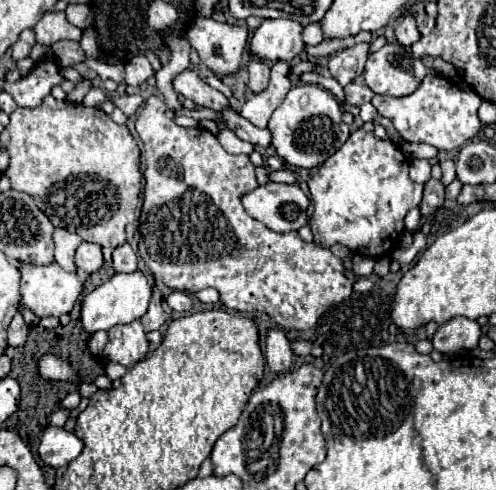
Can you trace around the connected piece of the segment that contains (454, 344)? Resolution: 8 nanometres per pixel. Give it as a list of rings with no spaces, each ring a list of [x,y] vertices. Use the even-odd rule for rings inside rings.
[[[454,317],[448,323],[440,325],[436,335],[432,337],[434,349],[443,354],[456,353],[466,349],[476,349],[480,339],[480,325],[478,321],[466,317]]]

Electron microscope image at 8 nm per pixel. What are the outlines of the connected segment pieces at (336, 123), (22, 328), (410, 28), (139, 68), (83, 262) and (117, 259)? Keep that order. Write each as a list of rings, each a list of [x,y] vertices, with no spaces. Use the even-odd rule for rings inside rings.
[[[296,85],[288,91],[284,103],[272,113],[268,121],[272,133],[272,145],[276,153],[292,167],[312,169],[322,165],[332,153],[336,153],[350,137],[348,125],[342,121],[340,103],[336,97],[320,85]]]
[[[16,313],[10,327],[8,327],[8,345],[20,347],[26,343],[26,337],[28,337],[28,325],[24,323],[22,315]]]
[[[408,13],[400,19],[400,23],[396,25],[396,41],[404,47],[410,47],[412,43],[416,43],[420,39],[420,33],[416,29],[416,21],[414,17]]]
[[[137,55],[132,57],[128,63],[125,64],[125,82],[128,85],[142,85],[150,75],[154,75],[154,69],[150,65],[148,59],[144,55]]]
[[[82,243],[76,251],[76,265],[84,275],[90,275],[102,267],[102,247],[96,243]]]
[[[124,243],[112,251],[112,267],[118,273],[134,273],[136,263],[138,263],[138,257],[128,243]]]

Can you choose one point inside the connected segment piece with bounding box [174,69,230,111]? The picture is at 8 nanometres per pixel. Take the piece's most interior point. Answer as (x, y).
(188, 84)

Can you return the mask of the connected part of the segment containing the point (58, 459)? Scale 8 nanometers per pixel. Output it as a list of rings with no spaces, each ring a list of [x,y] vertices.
[[[48,427],[40,439],[38,455],[46,465],[58,469],[66,467],[72,459],[76,459],[82,449],[84,443],[74,433],[62,427]]]

